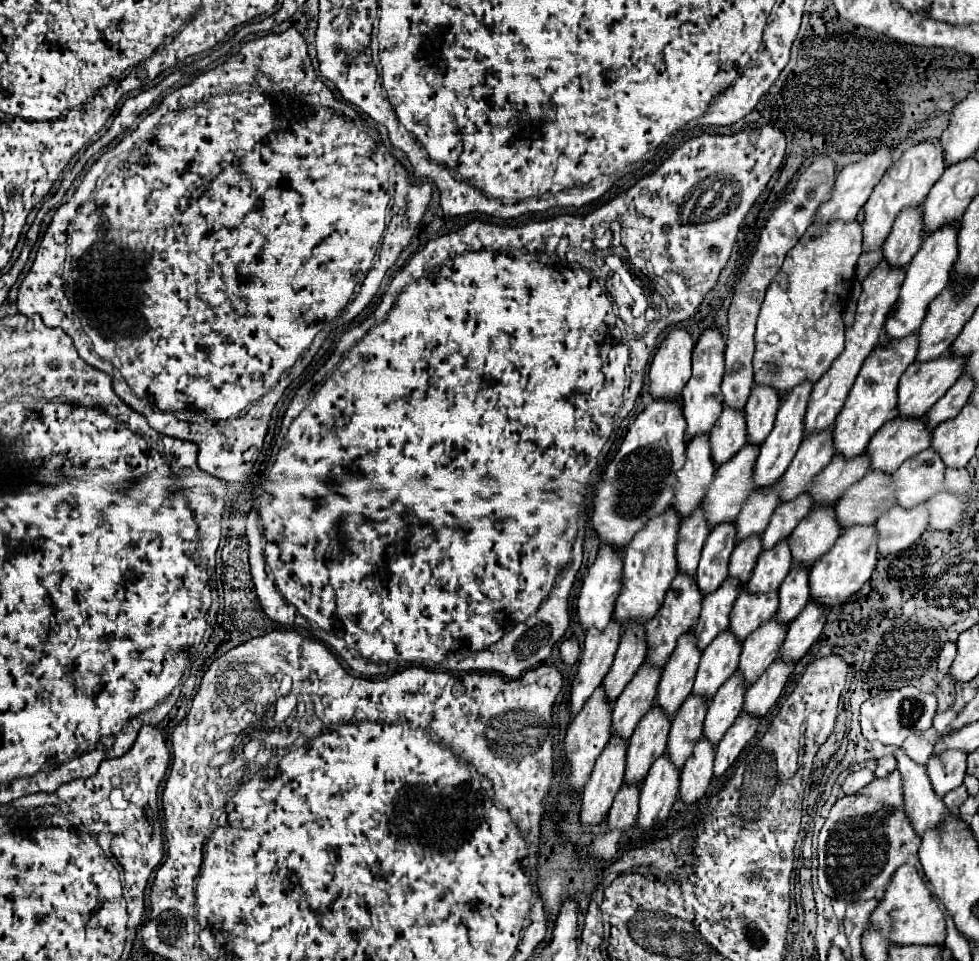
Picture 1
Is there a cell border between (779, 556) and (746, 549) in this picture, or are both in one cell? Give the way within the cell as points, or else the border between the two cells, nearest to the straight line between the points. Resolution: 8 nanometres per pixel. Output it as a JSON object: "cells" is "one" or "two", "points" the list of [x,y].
{"cells":"two","points":[[746,583],[749,581],[753,568],[755,568],[757,560],[759,559],[759,556],[761,555],[762,551]]}

